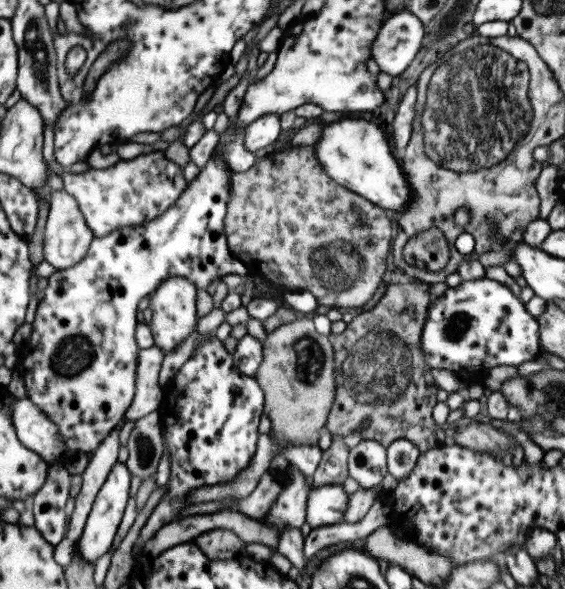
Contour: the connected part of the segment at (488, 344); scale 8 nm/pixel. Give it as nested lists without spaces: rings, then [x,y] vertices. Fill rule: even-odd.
[[[484,277],[480,280],[463,280],[456,288],[448,287],[448,290],[444,292],[442,296],[438,296],[436,300],[430,303],[430,310],[427,311],[427,317],[422,327],[421,334],[421,349],[424,353],[426,364],[432,368],[450,368],[452,370],[458,370],[460,366],[480,366],[484,370],[490,370],[502,365],[514,365],[519,366],[523,362],[528,362],[536,358],[536,356],[541,352],[540,337],[539,337],[539,324],[538,320],[535,319],[529,312],[527,312],[524,303],[520,301],[520,298],[516,297],[512,290],[500,283],[499,281],[488,279]]]

